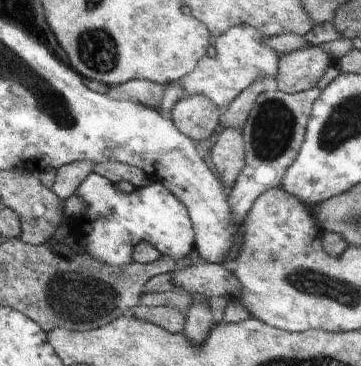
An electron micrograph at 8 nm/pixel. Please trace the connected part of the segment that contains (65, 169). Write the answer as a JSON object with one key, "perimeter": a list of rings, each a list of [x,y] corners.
{"perimeter":[[[89,160],[71,162],[60,166],[51,190],[61,202],[65,202],[69,196],[76,194],[81,182],[93,173],[93,168],[95,168],[95,162],[89,162]]]}

